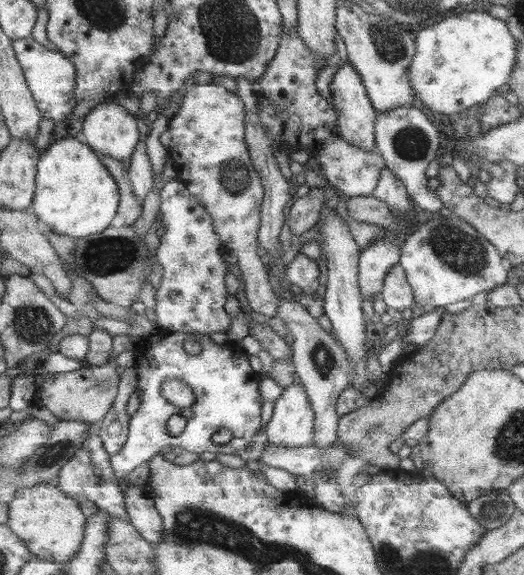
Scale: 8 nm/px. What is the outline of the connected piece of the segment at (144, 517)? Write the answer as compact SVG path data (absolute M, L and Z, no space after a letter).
M129 485L126 490L126 506L131 523L139 530L139 533L152 544L164 540L164 523L155 500L146 492L145 486Z

